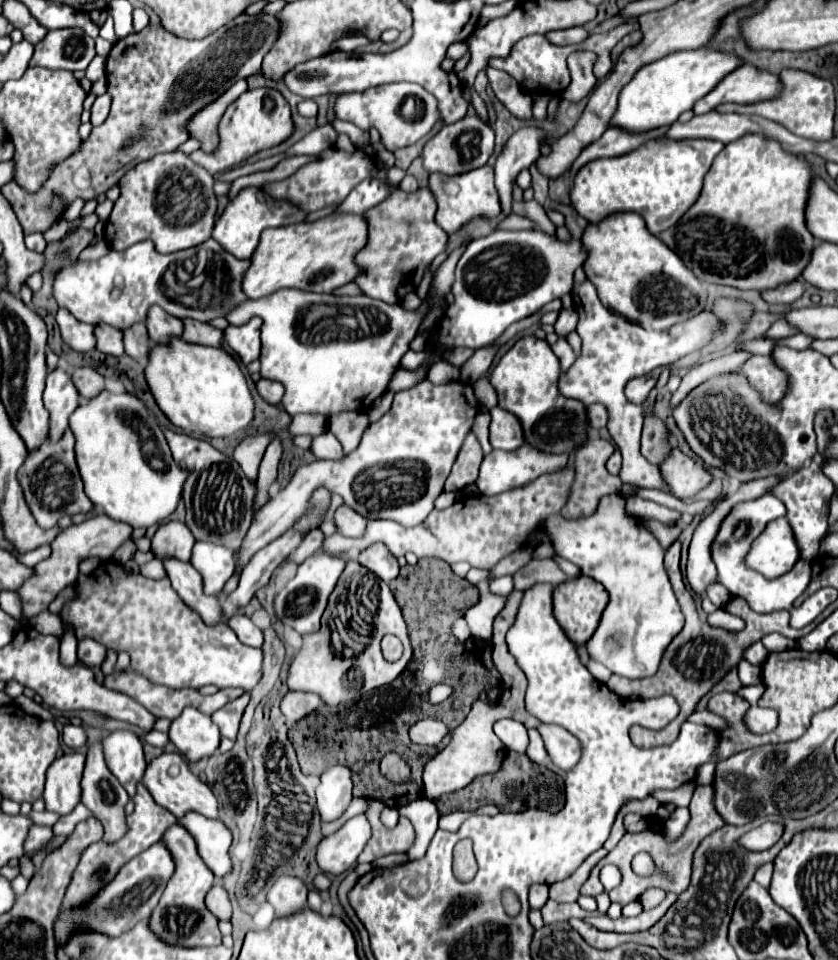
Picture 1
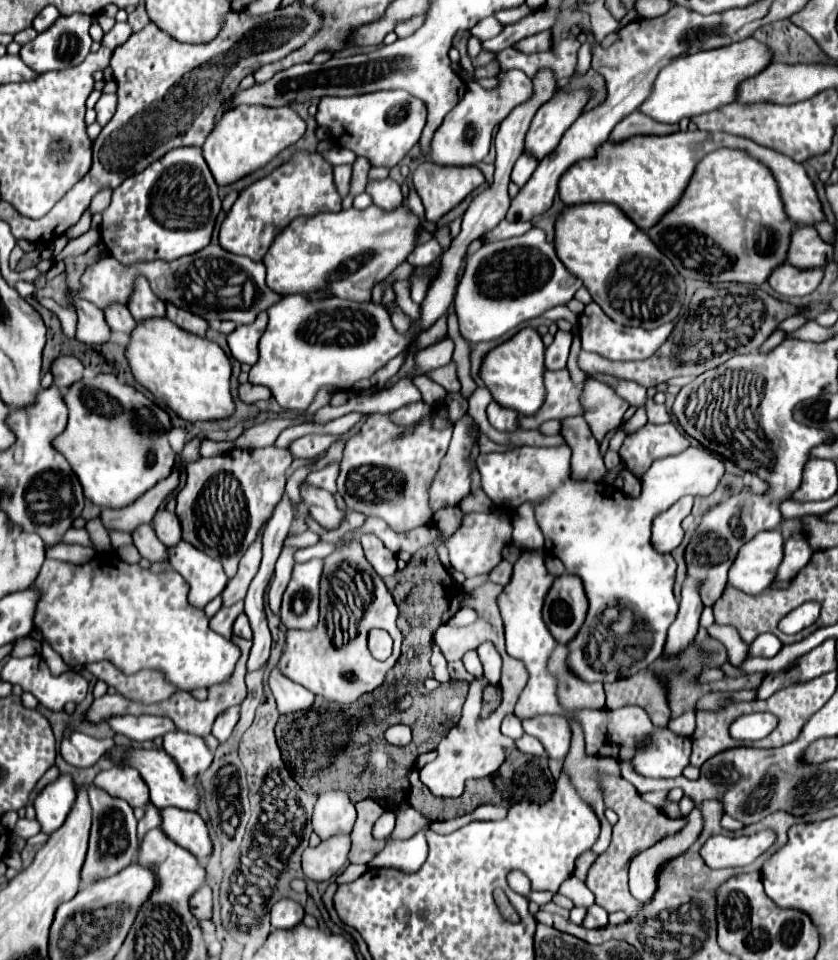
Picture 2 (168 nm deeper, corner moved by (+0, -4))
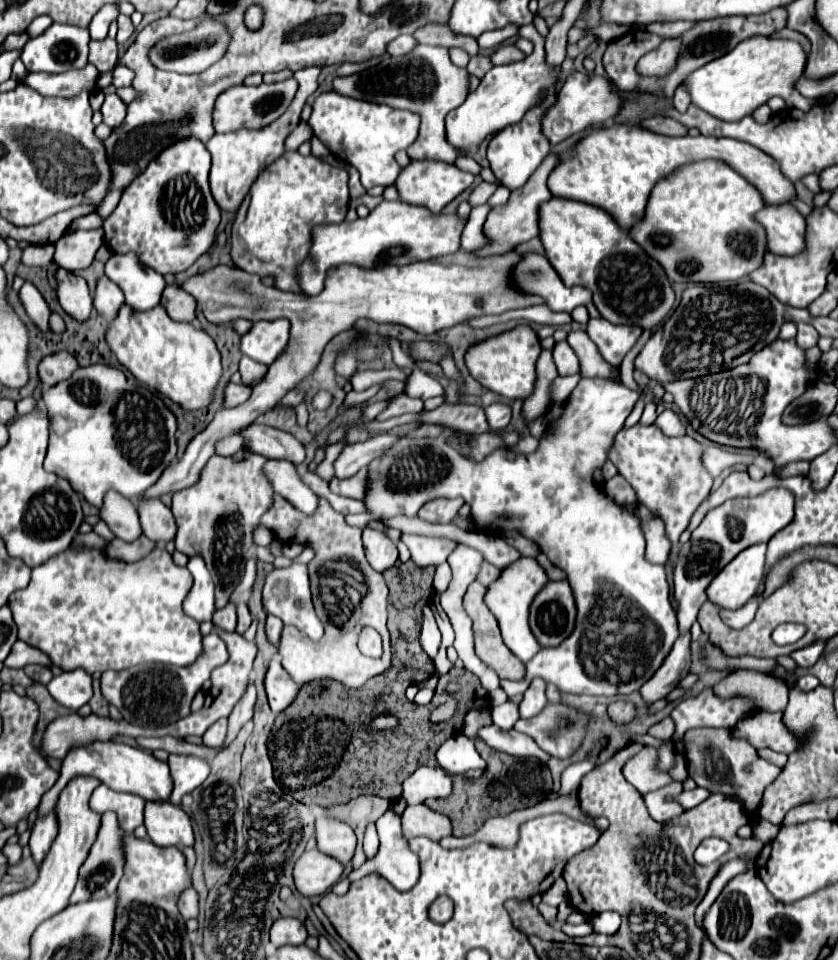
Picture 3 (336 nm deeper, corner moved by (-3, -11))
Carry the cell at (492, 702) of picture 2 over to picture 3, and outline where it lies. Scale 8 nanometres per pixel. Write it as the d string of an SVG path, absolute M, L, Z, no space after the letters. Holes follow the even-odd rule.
M478 740L478 750L488 764L486 772L478 780L456 778L452 796L448 796L444 800L426 800L424 802L430 810L446 814L450 818L454 836L472 834L482 826L482 822L486 818L498 816L498 814L502 816L512 810L520 810L520 808L528 808L528 806L536 806L538 802L546 800L552 794L550 770L546 764L538 762L536 758L530 758L530 760L516 758L516 756L510 756L510 754L490 748L482 740ZM458 800L460 800L460 808L458 808Z

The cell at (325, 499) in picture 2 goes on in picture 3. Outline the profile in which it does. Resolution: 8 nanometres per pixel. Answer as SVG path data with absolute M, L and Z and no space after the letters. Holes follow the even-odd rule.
M270 460L264 466L264 474L272 480L276 494L286 498L294 508L312 516L318 510L318 496L312 492L308 484L296 472L296 466L286 460Z

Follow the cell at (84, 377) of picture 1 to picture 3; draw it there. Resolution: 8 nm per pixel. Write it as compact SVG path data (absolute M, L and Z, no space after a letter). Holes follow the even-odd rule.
M56 352L46 356L40 366L38 366L38 374L40 380L48 386L56 386L62 380L68 380L74 372L78 370L78 362L72 354L68 352Z

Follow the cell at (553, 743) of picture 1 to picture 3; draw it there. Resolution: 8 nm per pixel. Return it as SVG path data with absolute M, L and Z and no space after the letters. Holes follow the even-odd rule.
M548 704L534 718L518 720L516 730L528 734L554 758L570 758L584 740L586 716L566 704Z

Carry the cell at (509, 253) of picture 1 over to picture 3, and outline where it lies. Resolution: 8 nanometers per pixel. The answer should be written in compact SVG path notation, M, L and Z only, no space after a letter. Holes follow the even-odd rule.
M536 252L520 254L520 262L514 264L512 270L510 270L510 286L516 288L522 294L540 296L546 302L546 306L554 312L572 312L576 306L584 306L592 300L592 294L588 292L588 288L582 288L582 286L568 288L568 286L564 286L558 272L548 262L548 258L544 254L536 254Z

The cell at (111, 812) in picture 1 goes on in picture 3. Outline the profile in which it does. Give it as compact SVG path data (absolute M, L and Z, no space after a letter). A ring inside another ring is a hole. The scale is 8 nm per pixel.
M104 812L98 838L96 838L86 862L80 868L80 878L78 878L78 884L76 884L76 888L70 896L70 904L84 902L84 900L98 900L98 898L104 898L104 896L116 892L118 882L120 882L122 872L124 872L124 862L126 862L124 836L126 836L126 832L120 826L116 814L114 812Z

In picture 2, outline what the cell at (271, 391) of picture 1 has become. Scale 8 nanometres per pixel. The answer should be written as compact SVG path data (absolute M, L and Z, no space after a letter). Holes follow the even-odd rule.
M241 383L239 385L239 399L245 403L255 403L259 399L269 399L271 391L263 385L251 385L251 383Z

